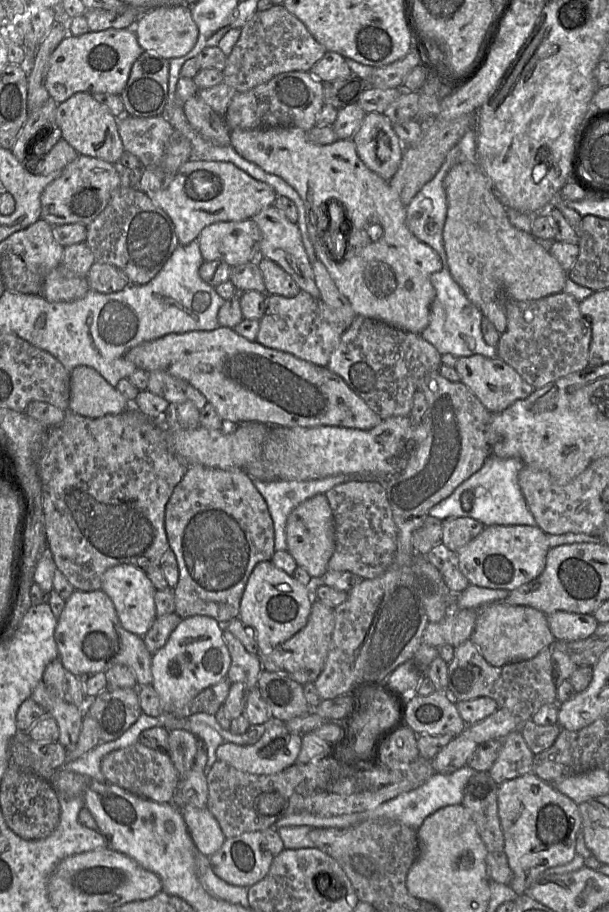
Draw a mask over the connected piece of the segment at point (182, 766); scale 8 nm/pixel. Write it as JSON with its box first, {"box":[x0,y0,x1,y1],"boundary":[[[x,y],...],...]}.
{"box":[167,730,197,780],"boundary":[[[186,730],[170,731],[167,754],[182,780],[184,775],[193,768],[197,754],[197,738]]]}

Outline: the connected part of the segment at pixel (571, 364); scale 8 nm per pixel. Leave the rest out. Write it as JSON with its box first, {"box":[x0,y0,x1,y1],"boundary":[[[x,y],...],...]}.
{"box":[496,292,592,389],"boundary":[[[566,292],[530,301],[506,300],[507,326],[497,343],[496,356],[515,369],[534,389],[587,369],[592,327],[581,314],[579,304]]]}

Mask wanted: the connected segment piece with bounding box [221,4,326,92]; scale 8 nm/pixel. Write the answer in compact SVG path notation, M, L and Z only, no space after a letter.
M282 4L272 5L267 10L256 11L240 28L240 35L221 71L223 82L233 92L244 92L281 73L309 72L325 52L325 47L316 41L298 18Z

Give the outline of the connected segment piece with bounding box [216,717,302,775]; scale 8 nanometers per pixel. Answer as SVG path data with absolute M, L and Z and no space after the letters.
M272 717L266 726L262 737L253 745L242 746L232 742L220 745L216 750L217 760L223 761L237 770L255 775L276 774L297 763L302 736L292 734L284 723L275 721Z

